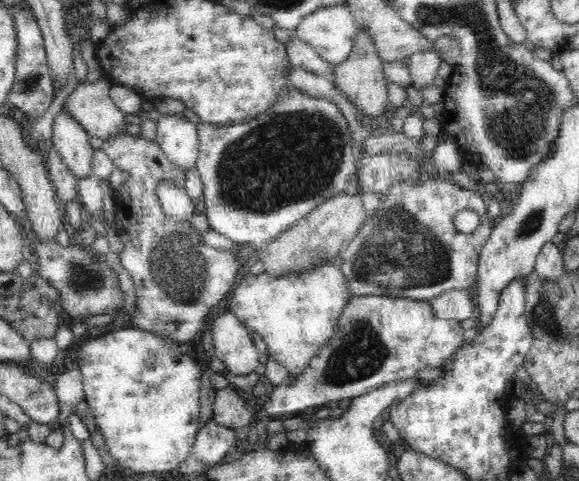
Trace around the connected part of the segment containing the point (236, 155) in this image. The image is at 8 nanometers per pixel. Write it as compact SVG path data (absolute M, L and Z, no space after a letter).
M282 86L277 89L277 94L273 102L265 107L261 113L244 121L233 123L232 125L212 125L211 122L201 122L196 125L197 129L197 170L199 171L202 183L204 197L204 215L208 220L208 229L218 234L225 235L235 244L248 245L255 249L265 247L265 245L278 238L284 231L291 229L296 221L309 215L321 202L327 201L335 195L342 194L348 181L355 173L355 154L356 143L352 141L351 129L348 126L346 117L343 116L338 102L332 98L316 96L316 94L307 93L306 90L299 89L296 86Z

